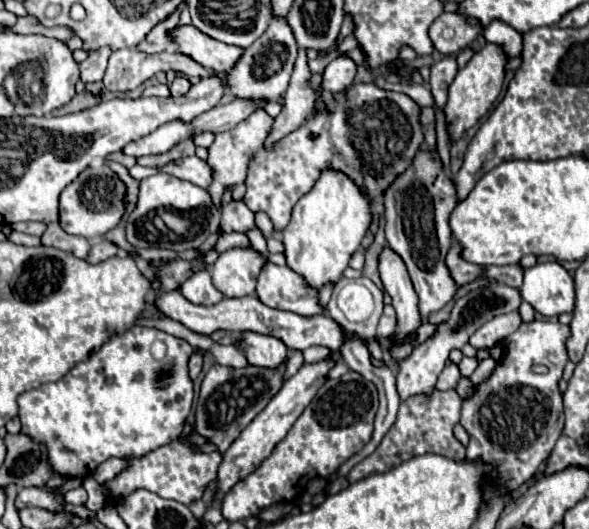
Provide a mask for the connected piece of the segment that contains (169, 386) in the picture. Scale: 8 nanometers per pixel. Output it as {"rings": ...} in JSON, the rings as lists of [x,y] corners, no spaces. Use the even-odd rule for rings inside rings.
{"rings":[[[132,327],[124,335],[114,335],[100,351],[92,353],[88,361],[76,365],[60,381],[44,383],[18,397],[22,433],[48,445],[48,459],[52,461],[54,471],[64,477],[88,477],[110,457],[142,457],[168,445],[184,429],[192,407],[194,389],[188,377],[188,357],[192,351],[194,347],[184,339],[176,339],[164,331],[148,331],[148,327]],[[154,341],[162,341],[166,345],[166,355],[160,361],[150,353]]]}

